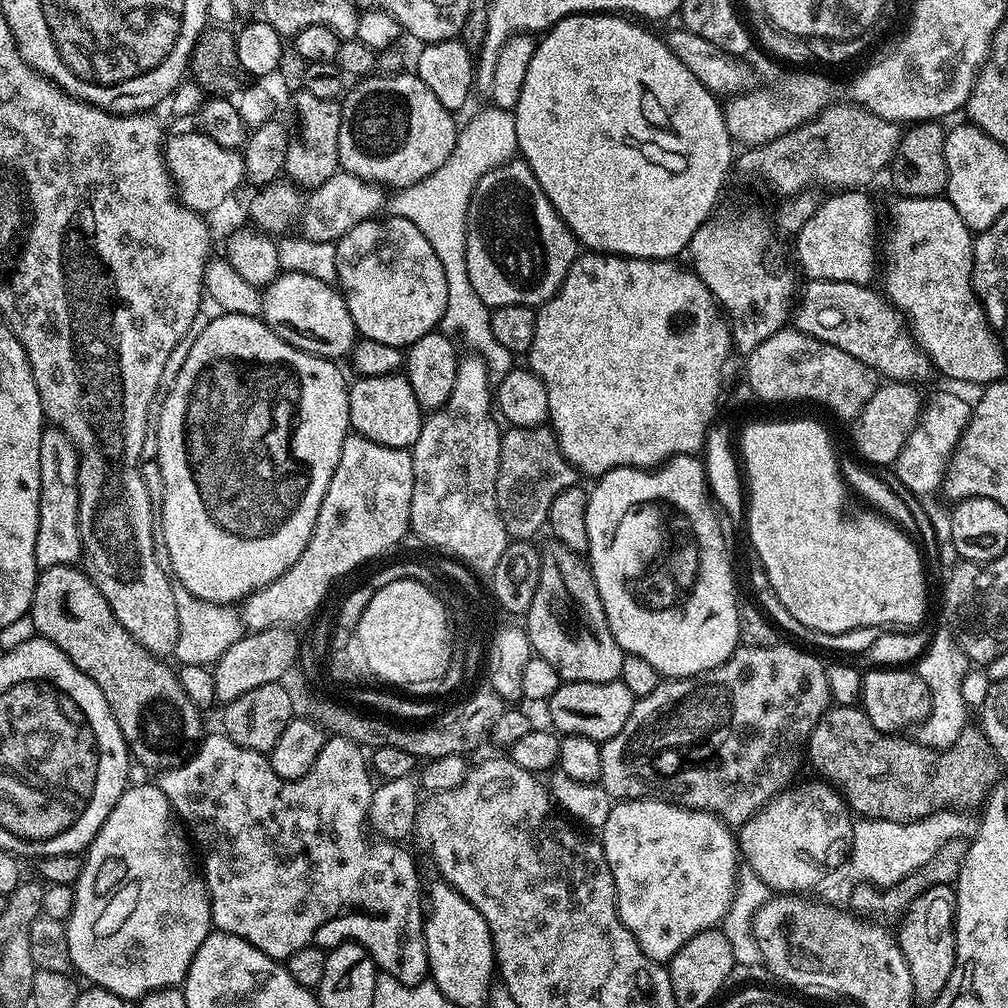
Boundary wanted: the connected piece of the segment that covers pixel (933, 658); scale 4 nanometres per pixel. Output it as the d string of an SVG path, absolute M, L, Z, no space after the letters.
M943 630L929 639L924 655L915 661L914 671L926 684L932 699L932 708L915 729L915 739L927 748L943 750L950 747L969 727L968 704L964 701L964 692L960 687L964 684L964 675L970 669L968 656L956 645L956 638L951 631Z

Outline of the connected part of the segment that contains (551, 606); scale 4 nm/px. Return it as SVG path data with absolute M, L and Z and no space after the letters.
M548 538L544 545L539 545L540 581L534 594L534 602L530 602L526 613L526 631L528 641L532 643L535 655L546 658L554 670L558 670L561 681L567 682L610 682L620 678L622 662L626 653L618 646L614 634L608 625L606 610L602 606L602 598L598 594L598 586L592 577L591 567L585 557L570 549L555 538Z

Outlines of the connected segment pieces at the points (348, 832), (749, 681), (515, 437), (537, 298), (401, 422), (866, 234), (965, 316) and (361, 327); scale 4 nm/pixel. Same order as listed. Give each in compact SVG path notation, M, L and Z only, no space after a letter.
M223 734L207 736L205 735L199 741L198 747L183 764L177 764L175 768L163 769L159 773L158 787L162 790L162 794L166 794L173 813L182 821L183 827L187 829L190 836L190 831L192 831L191 839L193 841L196 839L200 843L201 857L199 856L199 859L202 861L204 885L208 888L208 897L212 903L213 929L217 932L234 934L238 938L250 942L270 958L281 962L287 961L288 957L308 945L317 945L324 950L331 950L337 944L355 942L368 951L368 955L371 956L377 969L383 975L393 976L403 984L425 983L429 971L428 951L424 945L425 913L422 911L420 876L416 873L416 864L412 861L411 854L404 849L403 843L377 838L375 835L368 836L368 832L370 833L368 811L372 805L374 780L370 775L370 764L366 759L365 749L341 736L329 735L322 746L322 754L318 754L318 758L314 758L314 766L310 766L310 770L305 776L297 780L287 780L274 774L272 761L265 753L240 748L229 736Z
M781 642L769 648L737 647L732 657L709 672L699 672L696 676L678 676L661 679L658 690L639 697L636 705L630 710L630 718L626 718L626 726L614 738L600 744L602 754L602 770L599 785L608 791L613 801L642 800L645 798L663 798L669 802L679 802L685 808L698 808L702 812L710 812L720 817L729 826L745 824L751 816L756 815L769 800L779 792L785 791L797 779L796 771L800 768L800 760L805 759L806 745L814 726L830 707L828 683L826 682L826 664L818 657L811 656L803 647L791 648L787 642Z
M509 427L500 438L500 461L496 497L498 510L504 519L509 537L528 542L539 528L548 522L550 505L562 490L575 488L578 473L572 463L562 454L556 433L551 427L513 428Z
M513 158L502 167L490 170L478 181L472 192L472 201L468 204L466 270L478 298L482 298L489 309L501 308L507 304L545 304L563 286L577 255L576 235L564 225L564 219L556 213L538 178L534 178L523 159Z
M407 375L362 376L351 381L348 389L348 422L351 431L370 442L391 448L411 449L422 430L425 417Z
M840 190L817 207L815 214L794 238L796 260L808 280L837 280L868 284L872 276L874 240L872 223L876 216L860 190Z
M900 196L892 204L892 209L888 212L888 233L884 236L884 241L879 241L878 256L884 259L884 288L883 295L892 307L906 321L907 327L910 329L911 335L914 337L920 351L927 354L928 359L932 361L932 367L938 373L949 376L952 380L961 380L964 384L980 384L979 386L987 386L994 383L995 380L1001 379L1005 375L1004 372L1004 352L1000 349L1000 344L996 341L997 333L988 324L986 314L982 310L980 300L976 297L976 291L972 288L972 245L974 243L974 234L966 226L966 222L962 222L962 214L958 214L958 210L954 210L954 206L940 196Z
M389 215L385 218L373 218L354 226L342 239L335 241L338 258L339 291L354 318L357 333L365 340L386 342L386 346L407 349L418 338L433 331L444 317L446 310L446 274L442 274L442 262L434 254L434 246L426 242L426 234L414 226L414 222L401 216Z

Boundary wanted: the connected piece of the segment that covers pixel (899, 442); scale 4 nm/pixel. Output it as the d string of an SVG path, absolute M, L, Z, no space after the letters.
M912 382L881 383L851 425L852 440L857 450L869 460L864 459L869 465L895 465L901 450L908 443L908 436L916 431L922 416L922 404L920 406L920 392L915 387L919 388Z

